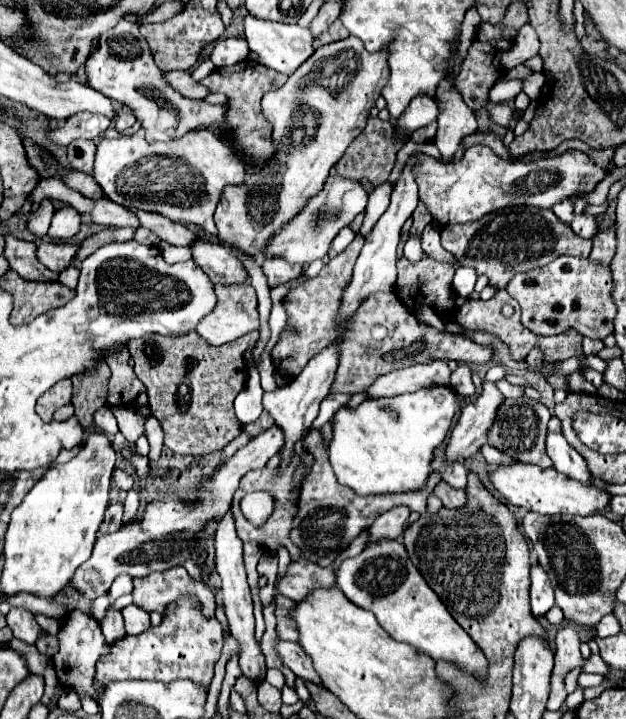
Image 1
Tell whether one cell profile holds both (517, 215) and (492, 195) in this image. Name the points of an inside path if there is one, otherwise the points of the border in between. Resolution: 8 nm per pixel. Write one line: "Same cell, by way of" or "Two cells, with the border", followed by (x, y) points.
Two cells, with the border (440, 229), (457, 224), (478, 222), (487, 214), (491, 214), (492, 211), (499, 211), (511, 206), (534, 206), (535, 208), (553, 209)

